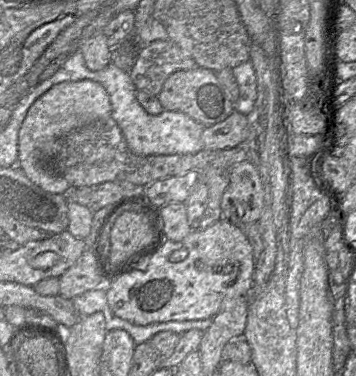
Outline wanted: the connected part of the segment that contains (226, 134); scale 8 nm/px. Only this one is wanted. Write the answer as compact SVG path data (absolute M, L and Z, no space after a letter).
M234 110L223 121L207 126L201 140L205 149L230 149L244 145L248 136L247 116Z

